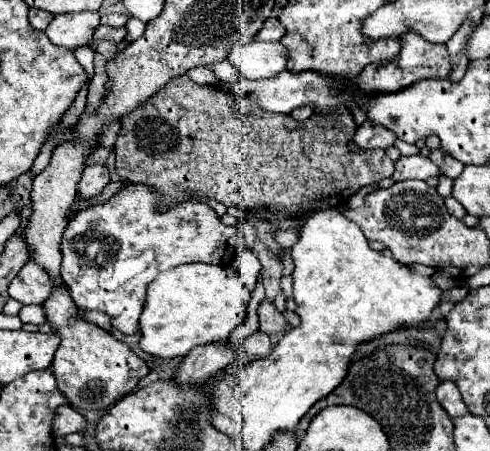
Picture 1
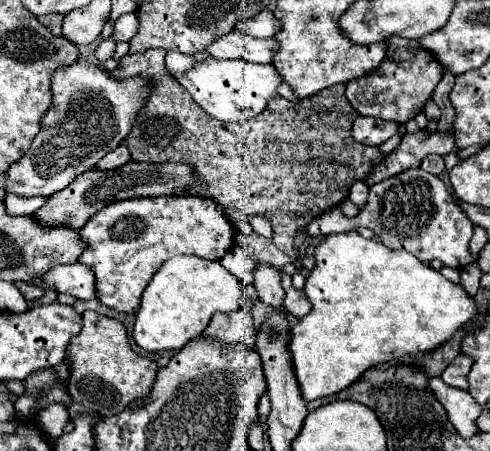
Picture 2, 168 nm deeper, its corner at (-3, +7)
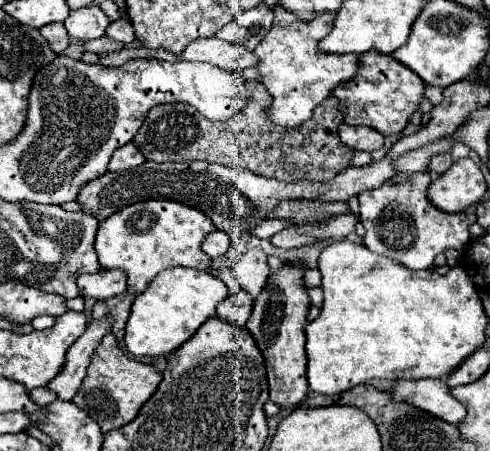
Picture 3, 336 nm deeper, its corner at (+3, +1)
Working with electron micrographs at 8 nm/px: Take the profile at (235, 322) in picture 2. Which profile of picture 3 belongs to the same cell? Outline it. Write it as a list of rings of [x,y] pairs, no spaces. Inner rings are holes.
[[[238,290],[218,304],[216,316],[238,328],[244,328],[250,318],[250,312],[252,312],[252,298],[244,290]]]

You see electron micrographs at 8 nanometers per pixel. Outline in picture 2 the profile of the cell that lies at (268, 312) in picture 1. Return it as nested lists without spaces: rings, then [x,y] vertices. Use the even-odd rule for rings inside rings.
[[[258,264],[254,268],[254,288],[258,292],[258,298],[264,304],[270,306],[282,306],[284,300],[284,288],[280,282],[280,270],[272,264]]]

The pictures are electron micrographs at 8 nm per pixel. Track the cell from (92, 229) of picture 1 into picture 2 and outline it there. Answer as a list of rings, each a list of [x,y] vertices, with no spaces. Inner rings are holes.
[[[158,196],[130,198],[100,210],[80,230],[88,248],[78,262],[90,266],[98,280],[98,298],[118,312],[134,312],[154,272],[172,256],[190,254],[220,260],[234,244],[234,228],[208,198]]]

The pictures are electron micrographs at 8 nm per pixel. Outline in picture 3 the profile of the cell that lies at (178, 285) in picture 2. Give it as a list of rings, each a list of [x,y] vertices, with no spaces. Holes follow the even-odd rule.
[[[186,266],[162,270],[148,284],[148,290],[138,294],[132,304],[132,312],[126,322],[126,350],[134,356],[172,354],[216,314],[216,306],[226,300],[226,294],[230,294],[228,286],[210,272]]]

